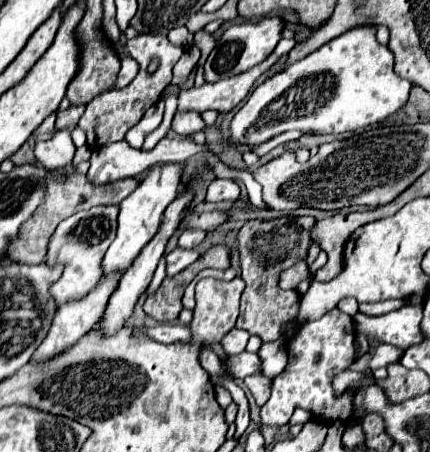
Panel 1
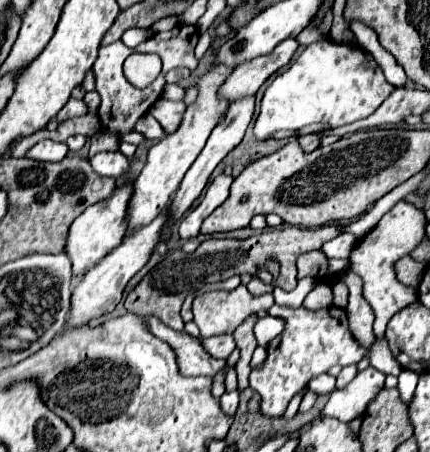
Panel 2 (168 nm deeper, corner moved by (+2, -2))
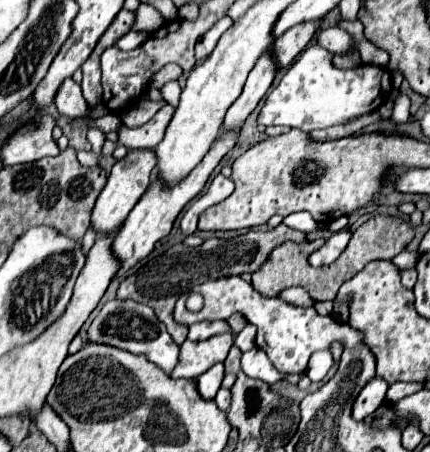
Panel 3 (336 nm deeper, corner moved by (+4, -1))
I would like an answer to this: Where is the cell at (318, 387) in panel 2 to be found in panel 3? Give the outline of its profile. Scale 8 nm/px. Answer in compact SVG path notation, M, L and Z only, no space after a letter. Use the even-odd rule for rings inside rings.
M251 348L249 352L245 352L241 356L241 370L247 376L259 378L259 380L263 380L267 384L275 384L277 380L287 380L291 384L297 384L297 380L299 380L299 376L291 376L291 374L279 376L275 372L275 366L271 364L271 360L267 358L267 354L261 348ZM275 376L279 376L279 378L275 378Z

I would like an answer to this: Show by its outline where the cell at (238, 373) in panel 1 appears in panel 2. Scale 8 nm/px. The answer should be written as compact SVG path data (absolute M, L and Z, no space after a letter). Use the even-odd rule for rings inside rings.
M149 319L149 329L155 337L167 341L175 353L177 353L177 363L181 373L185 375L207 375L207 377L215 377L217 373L225 371L225 390L226 392L237 389L237 371L235 365L227 367L225 359L215 359L211 357L205 347L189 337L187 333L179 333L169 329L167 325L163 325L157 319Z

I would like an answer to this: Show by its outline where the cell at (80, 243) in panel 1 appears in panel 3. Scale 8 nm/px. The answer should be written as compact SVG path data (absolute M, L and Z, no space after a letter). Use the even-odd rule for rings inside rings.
M129 150L125 158L115 162L115 166L111 168L107 186L99 194L95 208L93 208L93 214L91 214L91 224L97 228L99 234L107 234L123 224L123 220L129 216L131 208L139 202L143 192L149 188L151 172L153 172L155 164L157 164L155 150Z

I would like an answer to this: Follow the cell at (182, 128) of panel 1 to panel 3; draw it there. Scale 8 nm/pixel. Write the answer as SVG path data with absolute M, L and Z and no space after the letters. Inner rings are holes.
M165 104L147 124L139 126L139 128L127 128L125 124L121 124L121 128L117 130L119 134L119 144L123 144L125 148L155 148L155 144L159 144L159 140L163 138L163 128L167 128L167 124L171 122L173 116L173 106Z

